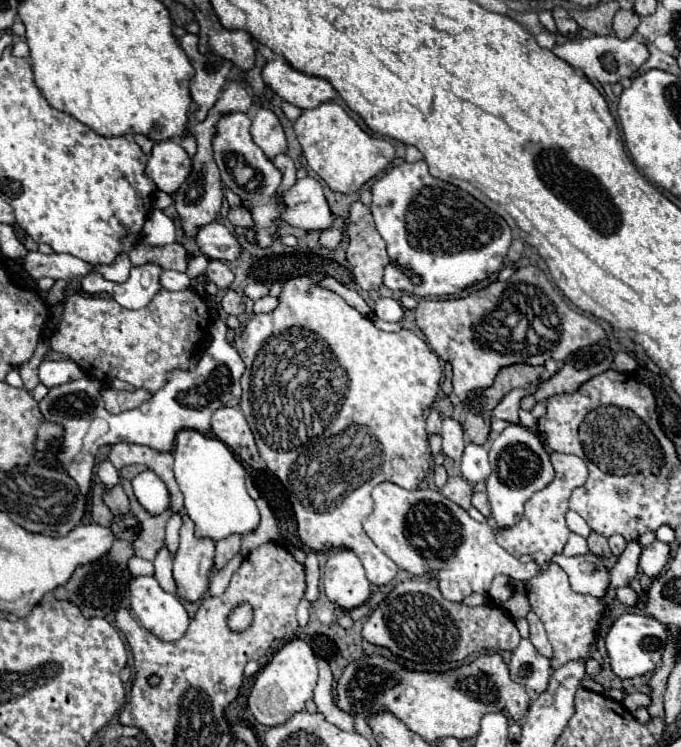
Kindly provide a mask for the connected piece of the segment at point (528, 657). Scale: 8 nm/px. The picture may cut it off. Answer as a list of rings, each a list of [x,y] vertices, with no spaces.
[[[522,639],[518,649],[512,653],[508,669],[512,681],[522,685],[524,689],[538,695],[548,689],[548,681],[552,677],[550,659],[540,655],[528,639]]]

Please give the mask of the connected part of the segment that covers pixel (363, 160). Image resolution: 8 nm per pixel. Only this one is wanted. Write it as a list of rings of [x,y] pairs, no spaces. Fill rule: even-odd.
[[[328,101],[316,109],[306,109],[294,123],[298,143],[310,169],[338,193],[356,193],[368,179],[376,177],[394,159],[394,147],[382,139],[364,133],[356,121],[336,103]]]

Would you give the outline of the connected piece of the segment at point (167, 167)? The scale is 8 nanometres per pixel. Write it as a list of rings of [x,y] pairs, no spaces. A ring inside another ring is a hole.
[[[162,141],[154,145],[146,173],[158,189],[174,193],[192,173],[192,159],[176,141]]]

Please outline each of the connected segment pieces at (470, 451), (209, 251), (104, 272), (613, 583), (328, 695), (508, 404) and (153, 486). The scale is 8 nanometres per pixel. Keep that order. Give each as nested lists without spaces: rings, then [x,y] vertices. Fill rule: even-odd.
[[[468,443],[464,449],[464,455],[462,455],[460,471],[462,471],[464,479],[468,479],[470,483],[484,481],[490,475],[490,463],[488,463],[486,447]]]
[[[218,221],[208,223],[206,227],[202,227],[198,231],[196,243],[198,243],[202,255],[206,255],[206,259],[210,259],[210,261],[212,259],[234,261],[242,255],[242,247],[240,247],[236,235]]]
[[[118,255],[116,261],[112,265],[96,265],[94,273],[100,273],[104,279],[108,281],[116,281],[116,283],[124,283],[128,279],[132,271],[132,263],[128,259],[128,255]]]
[[[632,539],[632,541],[628,541],[628,545],[626,545],[624,553],[618,557],[616,567],[614,567],[614,569],[612,569],[612,573],[610,573],[610,591],[608,591],[608,597],[606,597],[606,599],[602,599],[602,603],[610,605],[610,607],[604,611],[604,615],[608,615],[608,613],[610,613],[610,609],[612,609],[614,589],[616,589],[616,587],[624,587],[624,585],[628,585],[628,583],[636,577],[636,573],[638,573],[638,559],[640,559],[640,551],[642,551],[642,547],[640,547],[638,539]]]
[[[318,659],[318,669],[320,669],[320,679],[318,685],[314,689],[314,703],[318,707],[318,711],[336,727],[344,729],[344,731],[354,731],[352,727],[352,717],[348,713],[344,713],[342,709],[338,709],[336,699],[334,699],[334,677],[332,677],[332,669],[328,665],[326,659]]]
[[[528,385],[526,389],[512,389],[512,393],[508,393],[504,397],[504,401],[500,401],[500,405],[494,409],[492,417],[502,419],[502,421],[510,421],[510,423],[518,423],[520,399],[528,393],[534,393],[534,391],[536,391],[536,385]]]
[[[150,469],[138,473],[132,479],[132,489],[134,489],[134,495],[138,497],[140,505],[146,511],[150,511],[152,515],[162,513],[168,507],[168,503],[170,503],[170,495],[168,495],[166,485]]]

